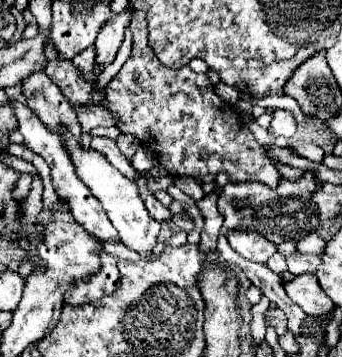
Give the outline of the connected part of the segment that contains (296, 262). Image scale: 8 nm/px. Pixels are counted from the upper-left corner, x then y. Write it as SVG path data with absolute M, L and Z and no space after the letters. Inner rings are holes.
M293 253L287 257L287 271L291 271L293 275L301 275L301 273L315 273L315 269L319 269L319 261L321 261L323 253Z

